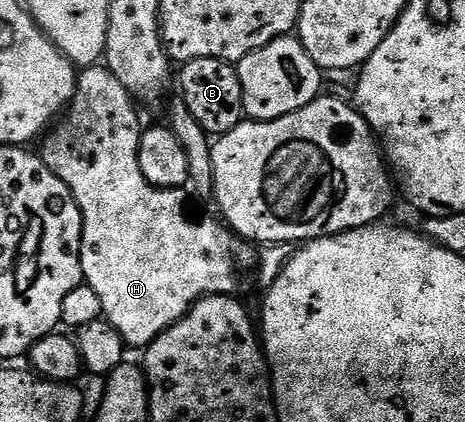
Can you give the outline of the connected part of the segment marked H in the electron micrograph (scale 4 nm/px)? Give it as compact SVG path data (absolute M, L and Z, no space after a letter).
M107 65L81 69L76 80L76 95L54 128L43 135L38 153L50 172L70 188L82 212L84 235L80 259L84 282L98 292L104 318L117 330L125 347L147 348L159 334L186 317L200 298L208 294L235 295L240 278L236 275L236 258L221 219L213 216L195 222L187 218L187 189L157 190L142 176L142 168L138 168L142 125L136 109L132 94L118 76L109 72Z

